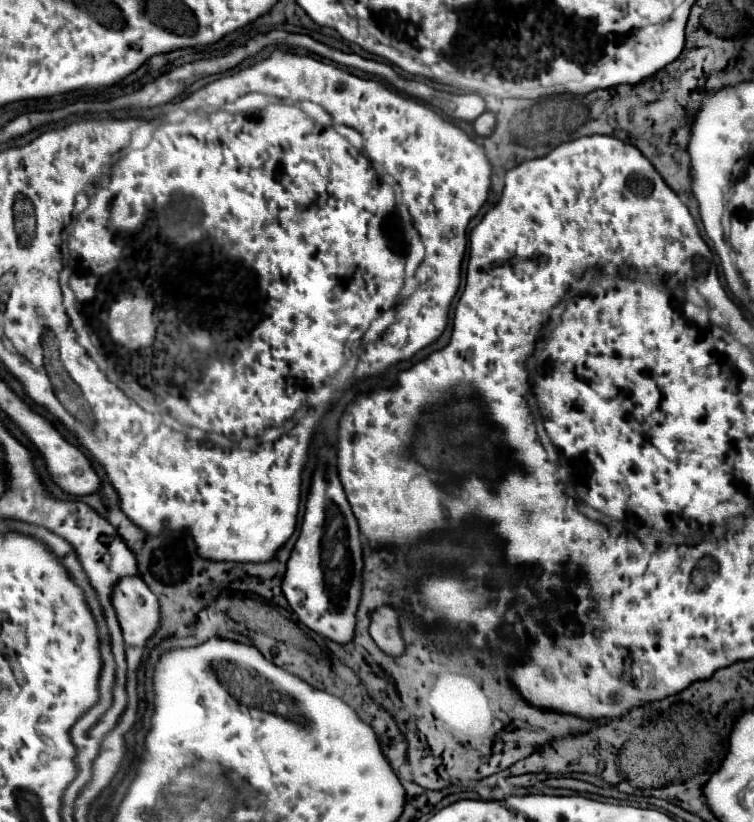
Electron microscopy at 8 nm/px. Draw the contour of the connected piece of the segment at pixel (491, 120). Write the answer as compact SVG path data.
M485 112L481 114L475 122L473 122L473 128L479 136L489 136L495 128L495 114L493 112Z

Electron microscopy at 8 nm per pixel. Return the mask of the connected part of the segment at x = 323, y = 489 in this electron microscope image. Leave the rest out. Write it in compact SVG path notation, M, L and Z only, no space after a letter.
M329 446L319 448L319 466L313 474L307 496L305 518L299 540L287 562L283 594L309 630L337 644L353 640L355 614L363 590L363 540L337 474L337 452Z

